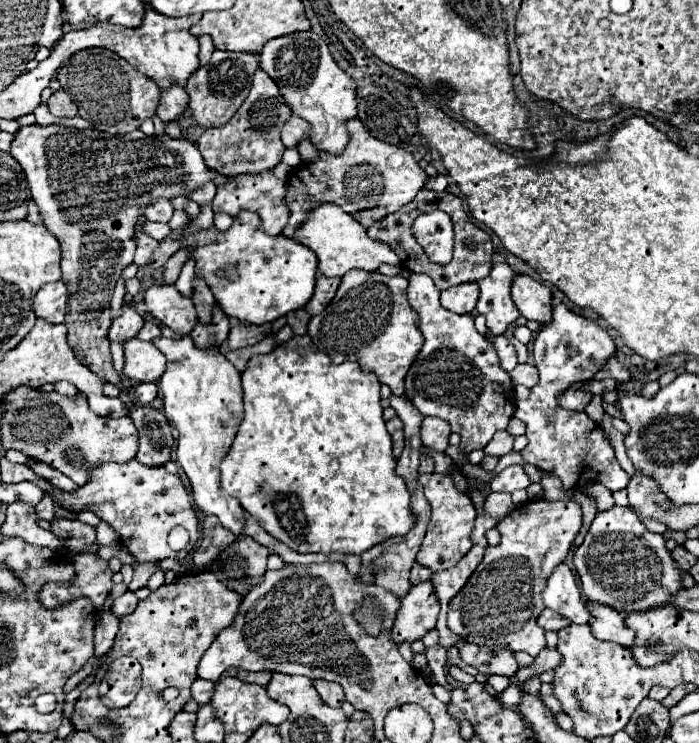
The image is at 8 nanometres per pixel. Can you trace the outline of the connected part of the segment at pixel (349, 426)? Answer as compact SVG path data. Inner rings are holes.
M295 335L287 343L275 347L267 355L253 355L241 373L241 387L243 387L243 403L245 403L245 417L239 423L239 431L233 439L231 449L225 453L221 461L221 489L239 499L241 507L247 509L253 519L275 539L289 545L291 549L299 553L355 553L361 555L365 549L385 541L393 535L405 535L409 527L413 527L415 517L409 511L409 491L405 487L405 481L395 475L395 459L391 455L391 437L385 429L383 409L381 409L381 395L379 395L379 381L375 373L361 371L361 365L357 363L341 363L333 365L325 353L315 351L313 341L309 335Z

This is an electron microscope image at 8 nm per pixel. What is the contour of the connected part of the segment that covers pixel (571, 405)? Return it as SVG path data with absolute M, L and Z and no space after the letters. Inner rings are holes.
M575 383L573 387L569 387L569 391L565 395L561 395L561 407L571 409L571 411L583 411L585 405L591 401L591 393L585 391L583 383Z

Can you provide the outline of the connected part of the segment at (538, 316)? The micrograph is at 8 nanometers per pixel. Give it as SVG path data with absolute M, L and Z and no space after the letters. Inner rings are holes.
M515 275L511 285L515 307L525 319L549 323L551 315L551 289L531 275Z

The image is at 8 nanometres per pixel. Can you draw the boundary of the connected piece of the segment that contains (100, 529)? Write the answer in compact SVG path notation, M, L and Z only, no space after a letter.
M101 521L97 525L97 543L99 545L117 545L119 543L119 537L117 537L115 529L105 521Z

